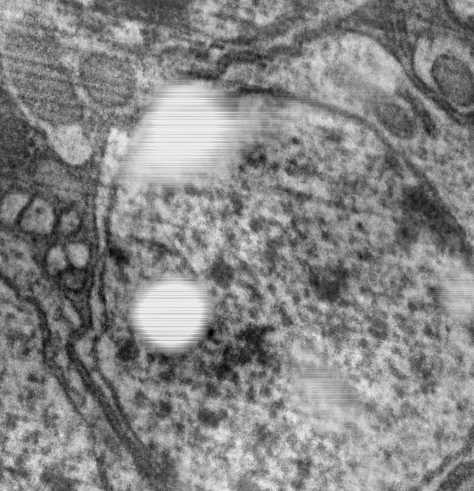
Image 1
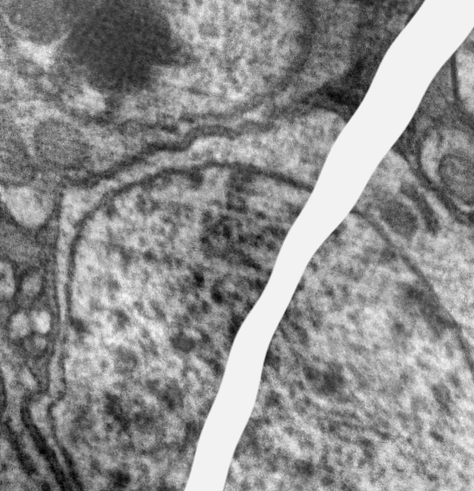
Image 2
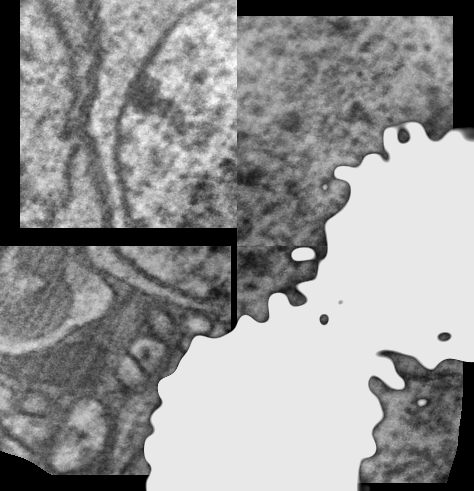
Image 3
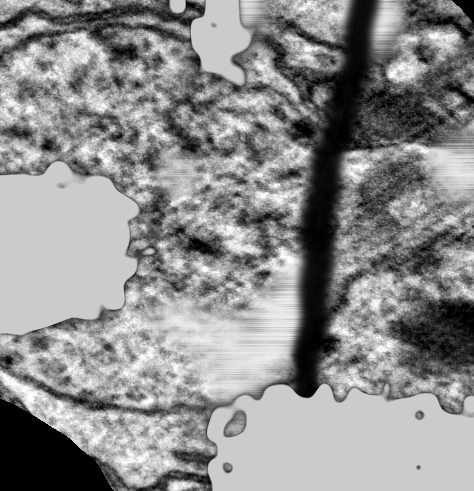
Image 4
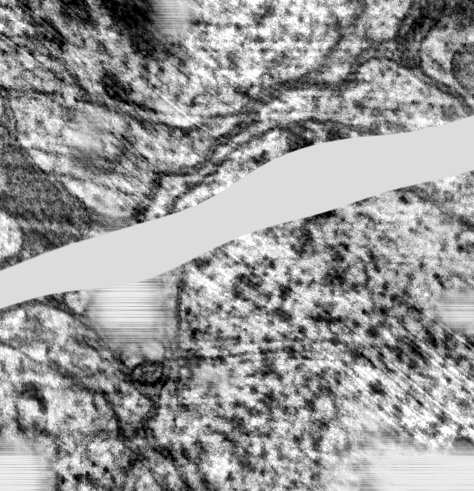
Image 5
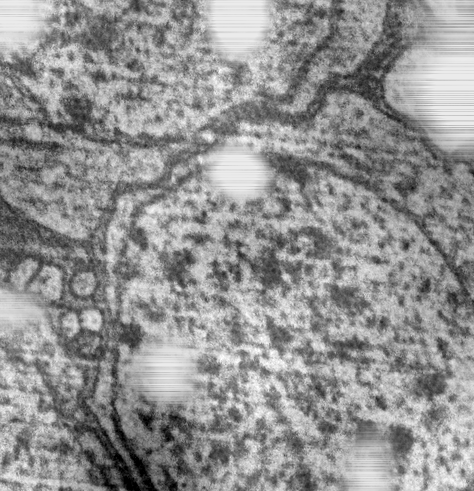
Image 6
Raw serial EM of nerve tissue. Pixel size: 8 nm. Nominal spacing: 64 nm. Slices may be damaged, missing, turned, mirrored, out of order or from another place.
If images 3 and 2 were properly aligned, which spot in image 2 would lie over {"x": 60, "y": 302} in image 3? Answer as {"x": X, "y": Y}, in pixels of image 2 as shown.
{"x": 16, "y": 174}

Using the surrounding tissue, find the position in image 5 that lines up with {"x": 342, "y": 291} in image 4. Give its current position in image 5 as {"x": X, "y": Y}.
{"x": 198, "y": 125}

